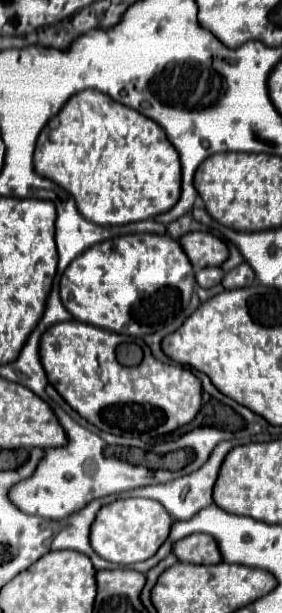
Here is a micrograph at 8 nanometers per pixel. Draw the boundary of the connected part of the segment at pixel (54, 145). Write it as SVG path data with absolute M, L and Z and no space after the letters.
M96 90L74 94L42 128L34 170L70 192L78 212L94 224L116 226L154 218L180 198L180 158L164 130Z

